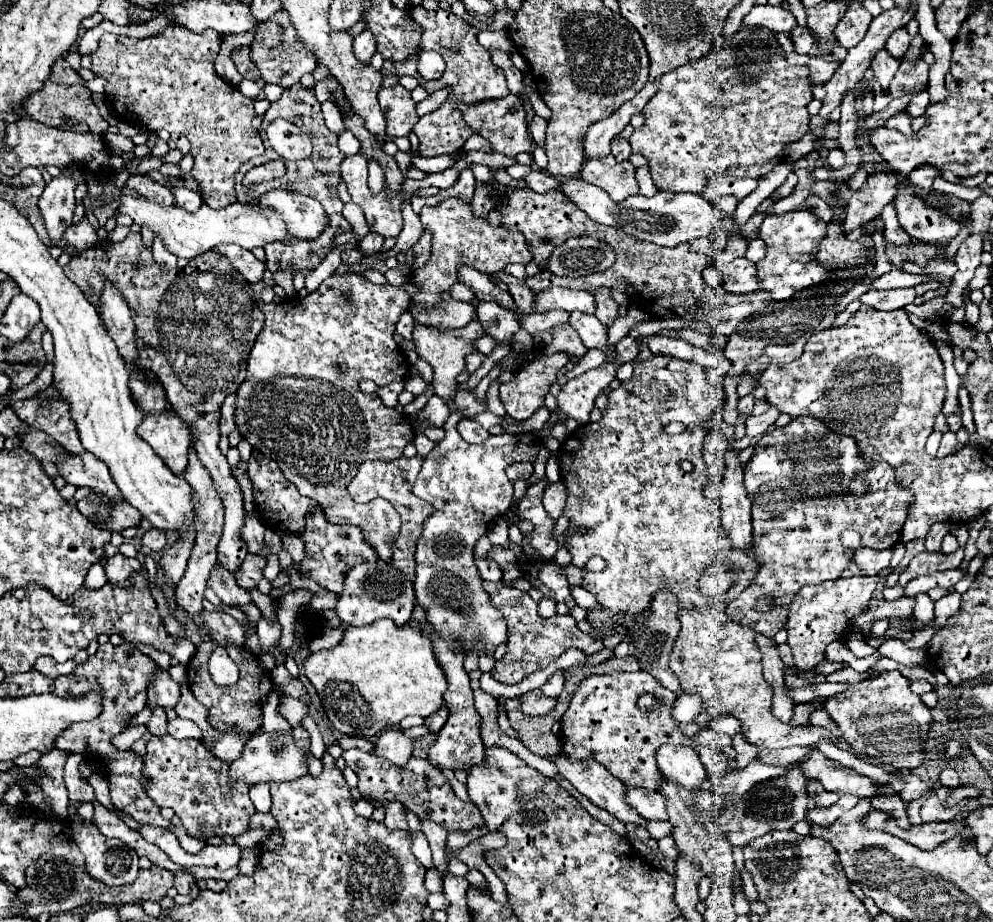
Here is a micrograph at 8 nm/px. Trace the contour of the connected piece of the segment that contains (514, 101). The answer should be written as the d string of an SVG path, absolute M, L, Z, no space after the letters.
M506 95L502 99L482 101L482 103L476 103L472 107L460 103L460 109L462 109L466 123L470 123L478 131L478 135L488 139L498 153L504 153L508 157L516 157L522 151L530 151L532 141L530 141L528 123L526 123L526 111L516 95Z

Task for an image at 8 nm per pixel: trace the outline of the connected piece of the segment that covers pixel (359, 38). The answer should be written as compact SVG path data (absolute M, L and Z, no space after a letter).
M368 29L362 31L360 35L356 35L356 39L354 39L354 53L358 55L360 61L368 63L370 57L374 55L374 51L376 51L376 39L374 39L374 35Z

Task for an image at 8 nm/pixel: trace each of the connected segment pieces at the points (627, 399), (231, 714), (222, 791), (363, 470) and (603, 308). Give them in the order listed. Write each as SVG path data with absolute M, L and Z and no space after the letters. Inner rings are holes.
M652 355L650 359L642 361L642 363L634 363L634 375L630 381L622 383L620 389L614 389L608 393L608 405L606 409L602 411L602 419L598 423L586 423L582 425L580 429L576 429L572 435L568 435L560 449L558 449L558 463L560 463L560 475L562 475L562 483L566 485L566 491L568 491L568 497L566 497L566 505L564 505L564 515L568 517L568 529L566 529L566 547L570 551L570 557L572 557L572 565L580 567L582 569L582 585L586 591L590 591L598 605L602 609L588 609L588 615L586 615L586 621L590 623L590 627L594 631L598 631L594 635L594 639L604 639L606 635L602 633L604 629L614 629L620 625L620 615L638 615L642 613L650 601L654 599L654 595L662 589L670 591L672 595L676 595L678 599L678 607L680 609L690 609L690 589L692 589L692 579L696 581L698 579L698 573L704 569L704 549L730 549L732 545L728 543L728 537L726 537L726 531L722 527L722 503L720 499L706 499L704 497L704 489L708 485L708 471L706 471L706 465L704 465L704 459L702 459L702 445L704 445L704 439L706 439L706 429L700 427L700 423L704 421L710 421L714 417L714 413L718 411L718 407L724 403L724 391L720 387L712 387L708 381L706 381L706 373L700 365L696 363L690 363L690 361L682 361L682 359L676 359L676 357L668 357L668 355ZM672 421L680 421L686 425L686 429L678 435L668 435L666 433L666 425L672 423ZM682 459L688 459L692 461L694 465L694 471L692 473L684 473L680 471L680 461ZM580 527L588 527L590 531L582 533ZM590 557L602 557L606 561L606 567L604 571L600 573L592 573L592 571L586 571L584 565Z
M204 641L198 645L196 655L190 659L188 663L188 687L194 693L194 697L208 707L210 715L208 715L208 723L224 733L224 731L238 731L238 733L254 733L262 727L262 703L268 695L268 689L272 689L272 675L268 669L262 667L260 659L250 653L246 647L238 647L234 643L226 645L226 651L230 655L230 659L238 665L240 669L240 681L232 687L222 687L212 683L210 675L208 675L208 659L210 653L214 651L214 643L212 641Z
M170 735L152 737L146 745L142 775L146 779L146 795L158 807L170 807L182 821L186 833L200 841L208 837L240 835L248 829L250 817L256 813L244 783L228 783L228 763L216 759L200 739L178 741Z
M416 455L416 457L400 457L396 461L364 461L360 467L358 467L358 475L350 481L350 485L346 487L350 497L356 501L356 503L368 503L376 497L382 497L386 501L392 503L392 507L400 513L400 519L402 519L402 527L400 527L400 535L394 543L394 555L392 555L392 563L406 575L414 577L414 551L416 551L416 543L418 543L418 537L422 533L422 523L428 515L434 513L434 507L430 507L430 503L418 499L416 495L412 495L412 483L416 481L416 475L422 467L422 461L424 457Z
M600 287L596 293L596 317L604 323L604 325L612 325L618 317L618 303L614 301L614 297L610 295L610 289L608 287Z

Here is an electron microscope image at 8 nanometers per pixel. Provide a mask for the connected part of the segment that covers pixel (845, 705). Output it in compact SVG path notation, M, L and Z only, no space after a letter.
M898 671L876 673L874 677L828 697L824 709L856 755L874 757L898 771L916 769L928 759L924 741L934 723L932 713L924 701L910 691L910 681Z

